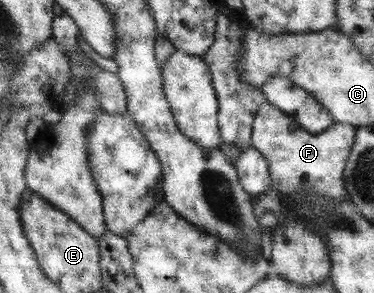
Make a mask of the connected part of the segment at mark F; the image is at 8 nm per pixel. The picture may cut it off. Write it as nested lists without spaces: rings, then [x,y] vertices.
[[[265,100],[257,109],[250,145],[267,159],[272,188],[280,194],[282,200],[289,201],[302,186],[310,186],[316,194],[344,200],[348,196],[344,172],[356,129],[356,126],[333,121],[328,129],[320,133],[308,133],[290,116]]]

